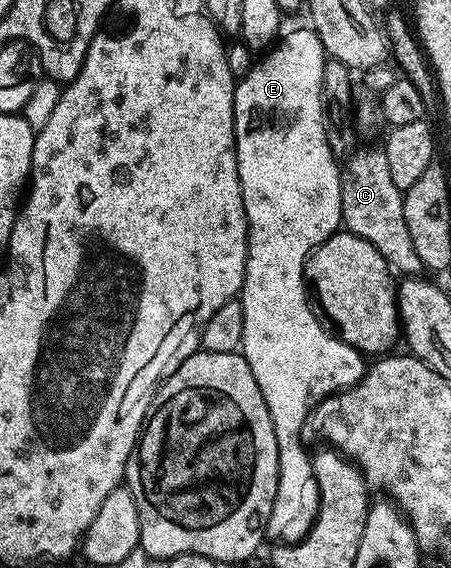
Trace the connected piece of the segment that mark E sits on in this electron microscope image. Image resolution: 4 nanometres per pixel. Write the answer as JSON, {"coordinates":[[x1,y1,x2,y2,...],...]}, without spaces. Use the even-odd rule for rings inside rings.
{"coordinates":[[303,25,299,31,290,31,285,35,286,32,259,58,263,58,259,63,257,60,251,66,248,74,241,76,237,80,234,88,234,151,238,154,238,176,240,177,242,196,244,197,246,228,250,234,250,238,246,241,246,276,242,282,240,292,242,308,244,309,244,335,240,353,248,361,248,369,252,369,252,377,256,377,256,385,260,385,260,393,264,397,264,405,268,405,268,413,272,417,272,429,276,433,278,484,276,485,276,499,272,505,272,513,268,517,268,525,266,526,266,539,273,541,275,544,299,543,312,529,312,525,318,516,318,486,314,476,314,461,311,452,309,450,306,452,304,444,294,443,298,439,298,434,302,431,302,426,306,423,306,418,310,415,310,410,321,405,329,395,336,395,339,391,344,391,348,387,355,387,362,380,362,376,365,375,368,366,362,352,357,351,355,347,348,345,343,339,339,339,337,335,327,331,322,326,320,320,314,316,314,309,308,298,308,284,305,278,306,261,310,258,310,252,320,246,329,235,335,234,343,226,341,213,342,171,340,170,339,160,326,140,324,121,322,120,321,85,324,77,324,65,328,58,327,53,322,47,320,37,309,26]]}

